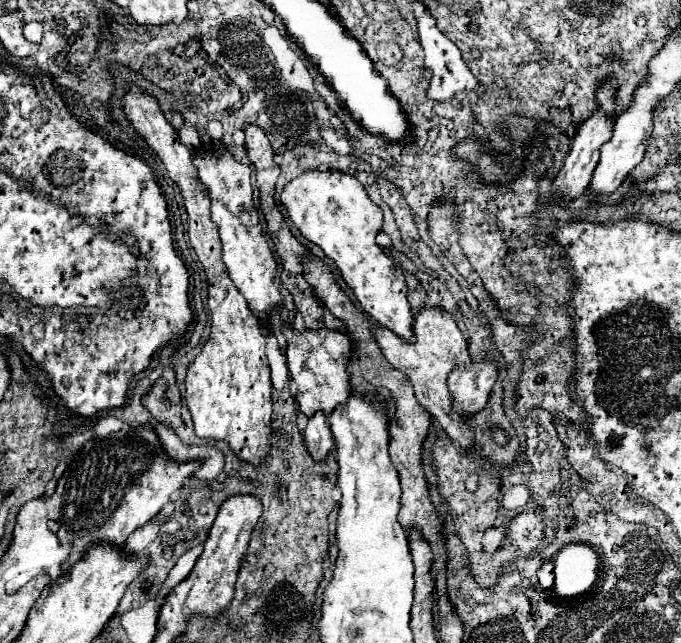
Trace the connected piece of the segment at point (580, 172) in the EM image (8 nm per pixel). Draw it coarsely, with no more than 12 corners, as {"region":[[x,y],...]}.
{"region":[[615,86],[597,90],[601,112],[587,118],[553,178],[561,200],[587,188],[599,148],[611,138]]}

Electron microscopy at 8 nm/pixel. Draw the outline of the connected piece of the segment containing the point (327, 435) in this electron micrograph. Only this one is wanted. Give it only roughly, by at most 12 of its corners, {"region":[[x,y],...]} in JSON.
{"region":[[323,412],[309,416],[303,430],[307,450],[323,460],[333,450],[333,434]]}

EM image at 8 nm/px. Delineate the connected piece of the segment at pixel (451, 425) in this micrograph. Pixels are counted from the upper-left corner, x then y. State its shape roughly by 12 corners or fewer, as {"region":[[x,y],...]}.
{"region":[[421,308],[415,342],[375,326],[419,404],[461,448],[473,432],[451,410],[447,376],[469,364],[467,340],[443,308]]}

